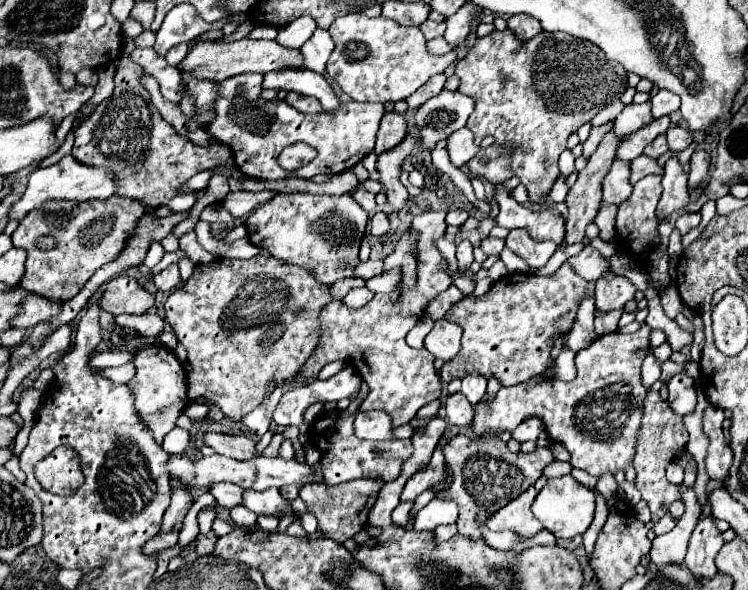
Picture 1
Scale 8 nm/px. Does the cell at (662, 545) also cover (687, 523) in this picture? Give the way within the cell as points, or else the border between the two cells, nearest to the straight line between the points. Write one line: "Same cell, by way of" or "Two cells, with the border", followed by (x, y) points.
Same cell, by way of (675, 541)

